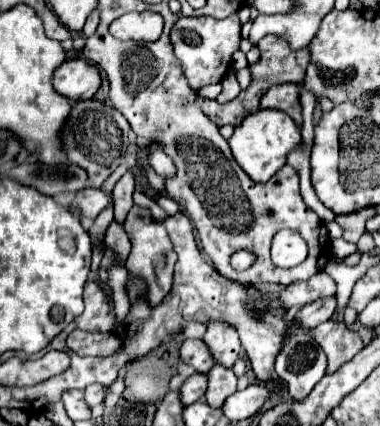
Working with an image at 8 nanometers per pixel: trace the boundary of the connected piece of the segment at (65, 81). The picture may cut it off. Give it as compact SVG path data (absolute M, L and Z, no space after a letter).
M72 58L58 66L52 84L70 100L90 100L100 88L100 72L92 62L84 58Z

